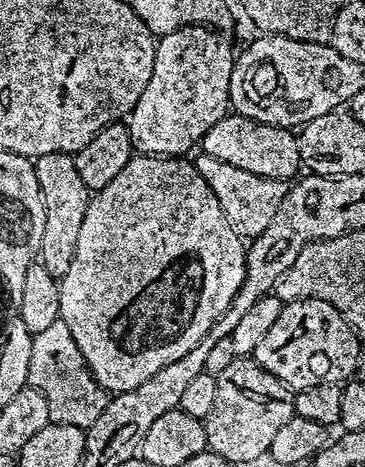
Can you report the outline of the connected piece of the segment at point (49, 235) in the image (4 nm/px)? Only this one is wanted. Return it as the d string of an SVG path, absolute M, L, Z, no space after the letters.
M50 156L39 159L35 163L35 168L40 185L40 195L44 201L44 231L42 232L42 244L38 244L36 265L46 268L46 272L59 276L66 272L66 268L70 268L70 259L74 256L74 244L78 240L78 228L82 224L86 195L82 192L82 184L78 184L76 163L73 159Z

